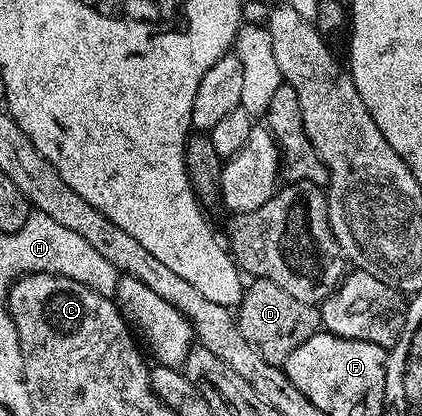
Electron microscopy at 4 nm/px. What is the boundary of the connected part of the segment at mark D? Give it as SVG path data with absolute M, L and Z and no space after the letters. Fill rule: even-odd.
M262 277L248 282L241 303L236 306L235 316L245 340L260 353L264 361L273 365L281 365L285 357L291 355L295 347L299 347L299 343L311 339L311 335L322 328L321 310L317 305L294 299L292 295L287 295L287 291L283 291L283 287Z

